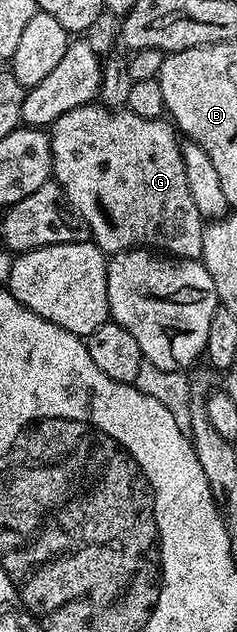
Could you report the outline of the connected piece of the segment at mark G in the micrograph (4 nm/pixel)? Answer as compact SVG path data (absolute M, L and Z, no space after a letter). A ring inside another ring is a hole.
M92 101L61 113L61 117L51 124L49 134L54 182L63 190L71 210L85 221L95 246L105 253L154 249L171 257L202 260L205 220L197 205L193 205L189 181L185 181L180 136L166 118L137 117L132 111L112 109Z

